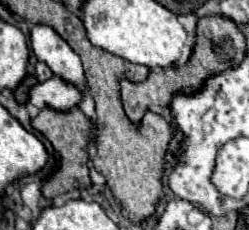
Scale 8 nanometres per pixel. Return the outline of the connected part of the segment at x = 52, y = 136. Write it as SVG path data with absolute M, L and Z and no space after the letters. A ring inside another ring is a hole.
M74 107L68 111L56 111L56 109L42 109L34 119L32 127L36 131L42 131L42 135L52 143L52 147L60 153L60 165L58 169L50 175L48 181L42 183L42 195L46 199L52 199L60 193L66 193L70 189L86 189L90 185L88 177L88 155L82 151L84 145L90 143L90 131L92 131L92 121L84 117L84 113Z

